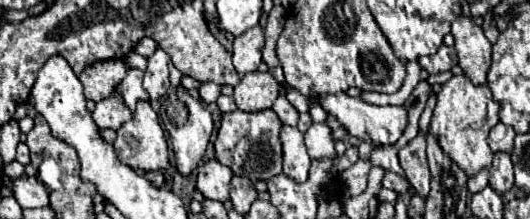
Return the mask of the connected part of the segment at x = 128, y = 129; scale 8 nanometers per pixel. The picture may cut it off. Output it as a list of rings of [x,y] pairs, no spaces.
[[[141,101],[137,103],[133,117],[123,123],[117,129],[117,139],[113,143],[117,157],[127,163],[133,169],[141,169],[141,171],[165,171],[167,179],[173,177],[173,165],[169,163],[169,149],[167,149],[167,141],[165,141],[165,133],[159,125],[159,117],[153,111],[153,107],[149,105],[149,101]]]

